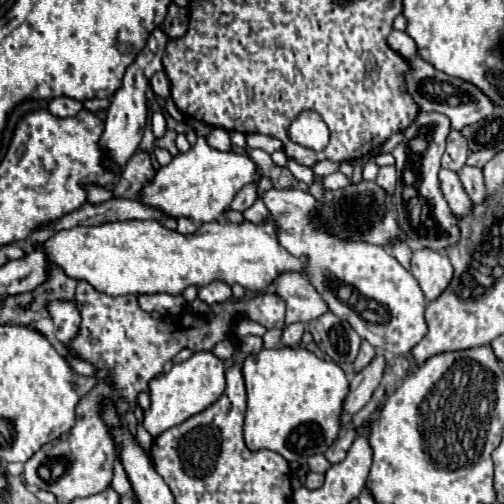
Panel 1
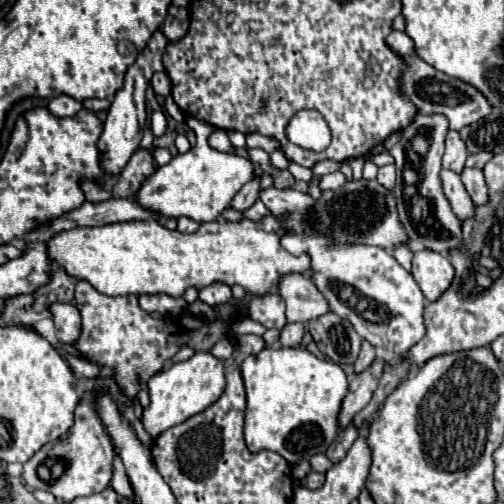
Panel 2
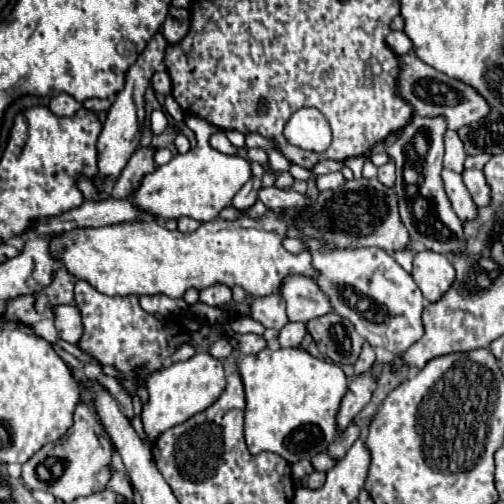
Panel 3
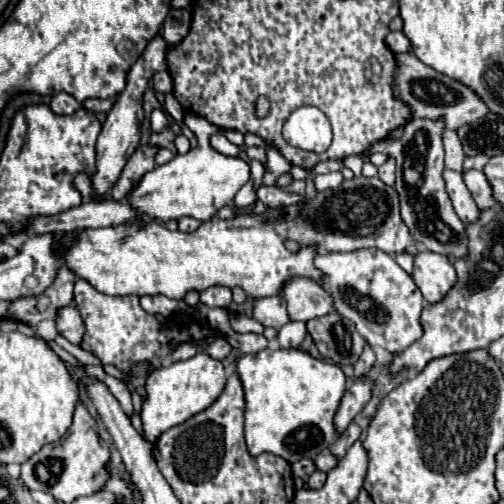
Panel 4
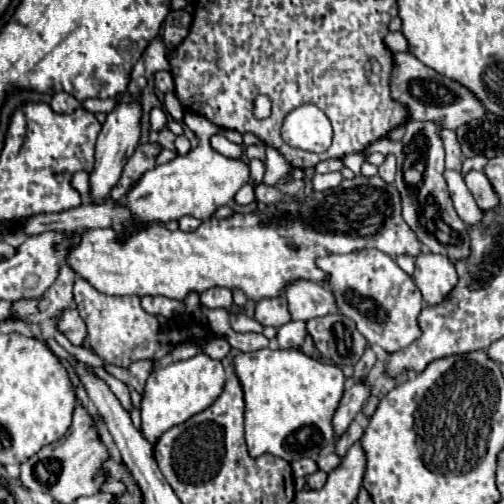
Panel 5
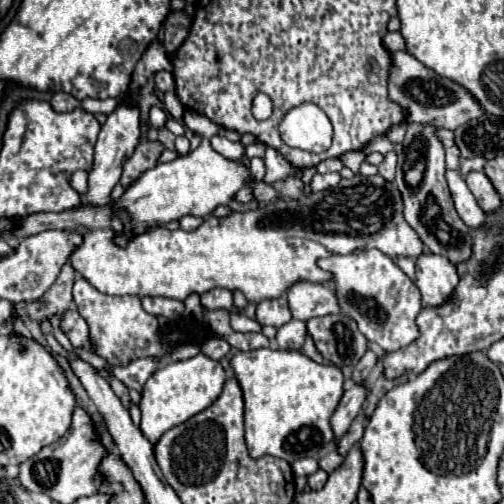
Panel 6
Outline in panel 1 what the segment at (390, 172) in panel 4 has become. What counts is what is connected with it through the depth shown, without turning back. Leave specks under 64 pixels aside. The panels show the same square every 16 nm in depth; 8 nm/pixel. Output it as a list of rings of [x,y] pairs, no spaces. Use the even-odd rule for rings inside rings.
[[[394,166],[380,168],[376,184],[380,184],[380,188],[384,188],[388,194],[392,194],[394,192],[394,184],[396,184],[396,170],[394,170]]]

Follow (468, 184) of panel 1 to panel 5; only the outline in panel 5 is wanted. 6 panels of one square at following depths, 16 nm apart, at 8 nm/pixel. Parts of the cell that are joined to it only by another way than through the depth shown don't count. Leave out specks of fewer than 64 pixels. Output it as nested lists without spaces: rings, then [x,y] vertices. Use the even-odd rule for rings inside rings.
[[[472,170],[468,174],[464,174],[464,182],[468,186],[468,190],[472,192],[476,204],[482,208],[482,210],[490,210],[498,204],[498,198],[488,182],[488,178],[484,176],[484,172],[478,172],[478,170]]]

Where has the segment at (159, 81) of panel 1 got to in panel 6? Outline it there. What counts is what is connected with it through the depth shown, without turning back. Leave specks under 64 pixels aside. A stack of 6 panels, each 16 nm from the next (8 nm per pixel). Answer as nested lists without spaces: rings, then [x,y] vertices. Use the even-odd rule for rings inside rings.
[[[158,72],[154,76],[154,82],[160,92],[174,92],[174,80],[172,80],[170,72]]]

